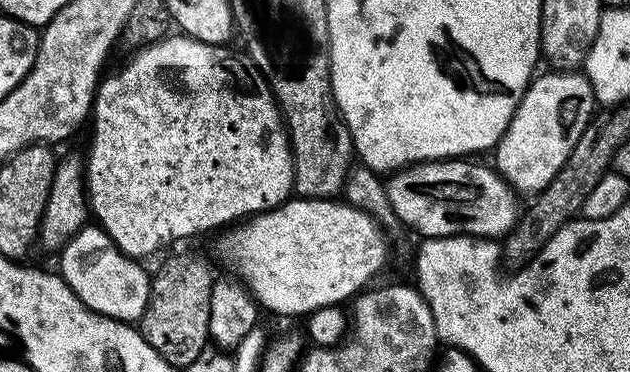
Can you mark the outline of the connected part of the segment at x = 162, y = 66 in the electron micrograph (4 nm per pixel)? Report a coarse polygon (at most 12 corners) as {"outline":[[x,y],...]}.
{"outline":[[171,34],[95,90],[89,212],[134,258],[292,199],[257,65]]}

